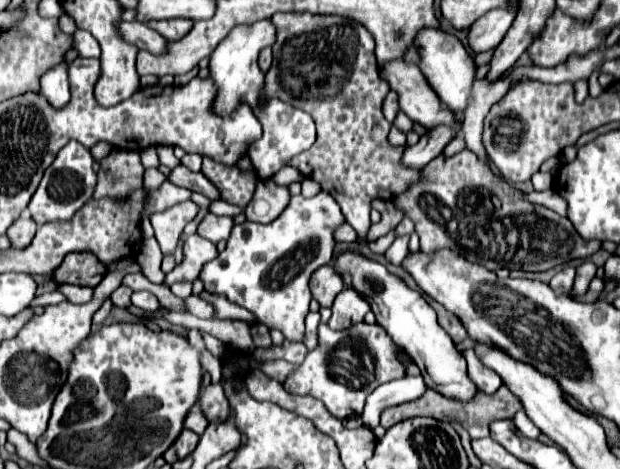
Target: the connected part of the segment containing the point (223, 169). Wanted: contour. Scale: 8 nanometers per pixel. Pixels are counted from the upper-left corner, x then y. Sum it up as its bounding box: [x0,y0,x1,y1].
[202,156,256,208]

